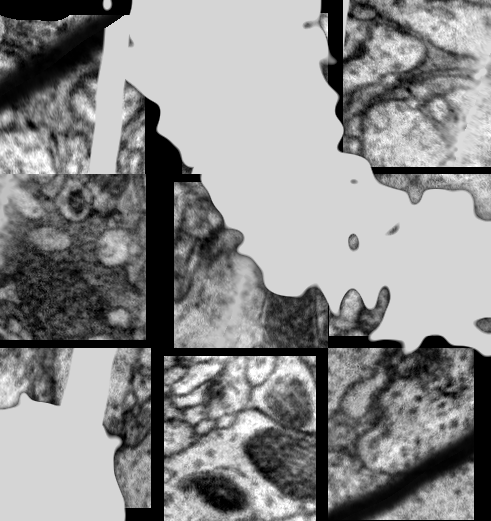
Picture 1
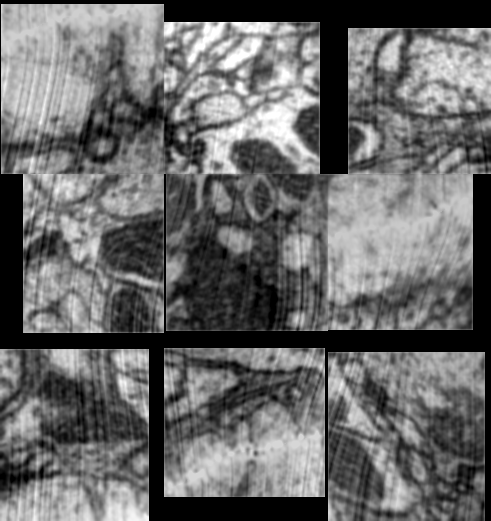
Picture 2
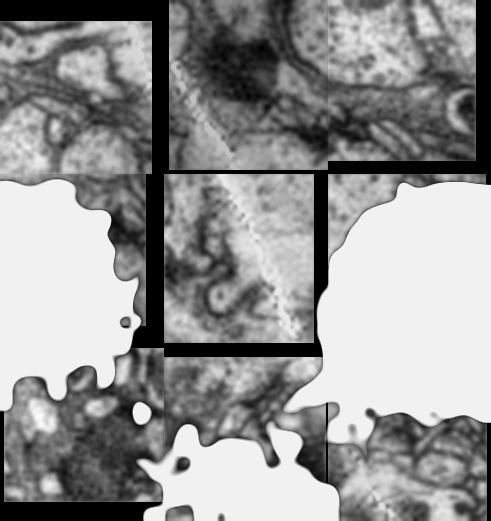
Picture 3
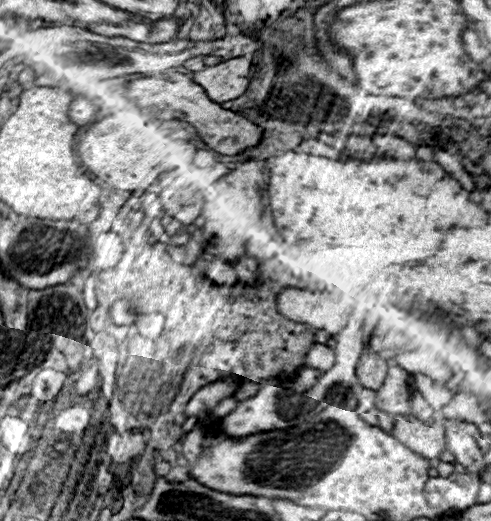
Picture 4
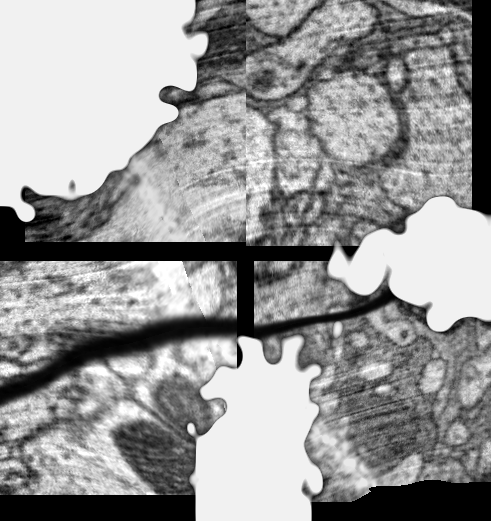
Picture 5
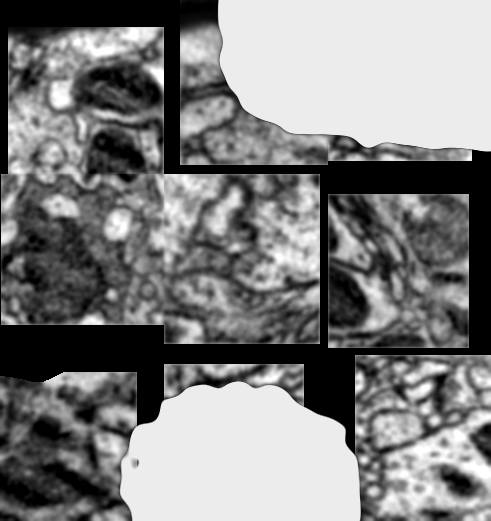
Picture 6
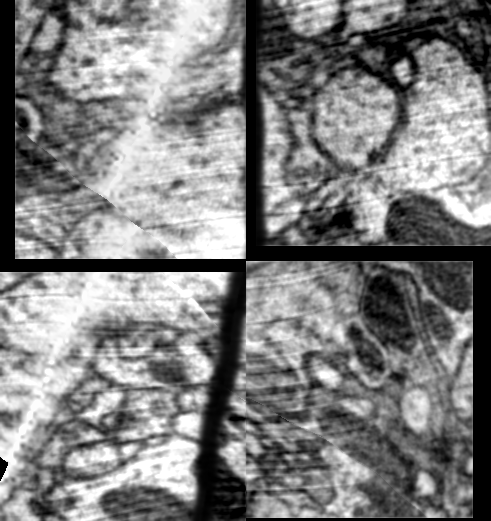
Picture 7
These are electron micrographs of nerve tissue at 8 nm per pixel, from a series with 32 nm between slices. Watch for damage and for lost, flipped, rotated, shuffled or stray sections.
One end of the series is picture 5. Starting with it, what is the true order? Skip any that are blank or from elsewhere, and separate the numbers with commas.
5, 4, 6, 1, 2, 3, 7

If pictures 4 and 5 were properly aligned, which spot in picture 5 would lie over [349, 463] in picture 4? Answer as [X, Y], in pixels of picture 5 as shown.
[127, 469]

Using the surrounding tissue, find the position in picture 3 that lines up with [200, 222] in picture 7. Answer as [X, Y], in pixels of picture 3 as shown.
[300, 246]

